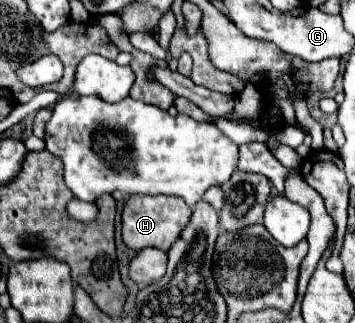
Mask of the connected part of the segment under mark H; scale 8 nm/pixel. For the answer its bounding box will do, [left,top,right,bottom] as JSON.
[123,194,191,252]

